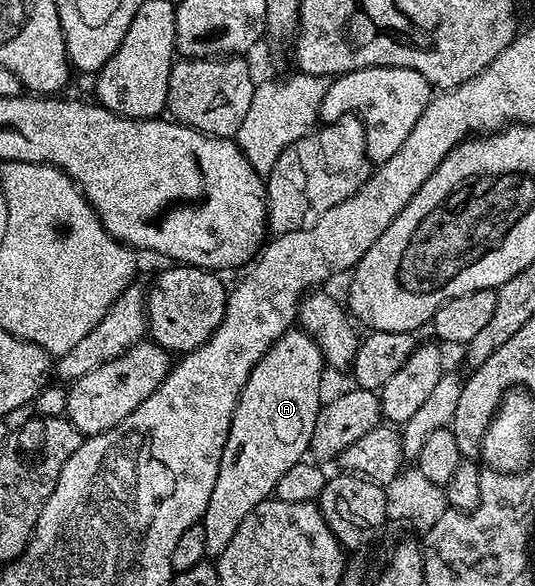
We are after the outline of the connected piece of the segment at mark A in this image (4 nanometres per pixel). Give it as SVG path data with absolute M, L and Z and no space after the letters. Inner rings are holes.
M301 329L285 331L256 361L240 393L236 413L232 413L228 441L220 457L220 473L216 473L216 486L200 520L207 556L224 553L236 529L240 529L240 521L275 494L277 482L292 465L307 458L316 417L324 402L322 371L320 349L314 338Z

